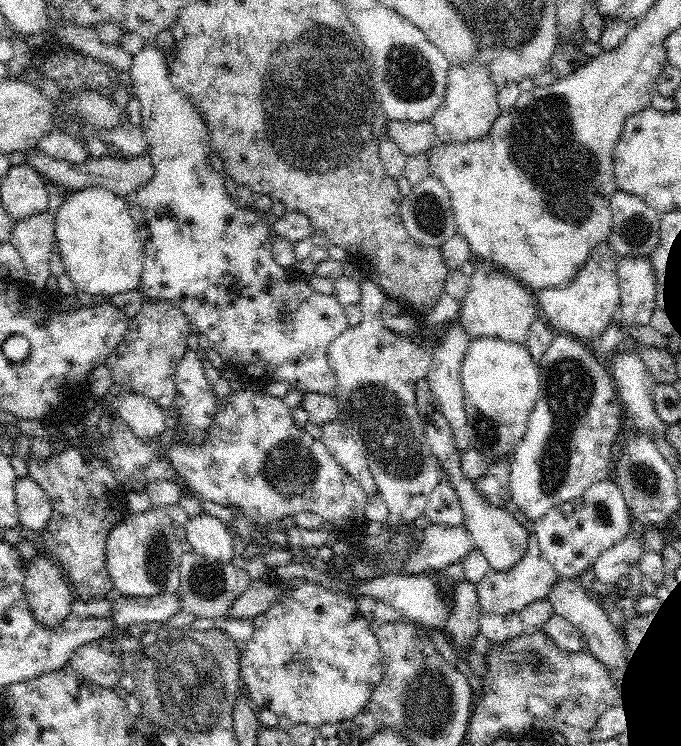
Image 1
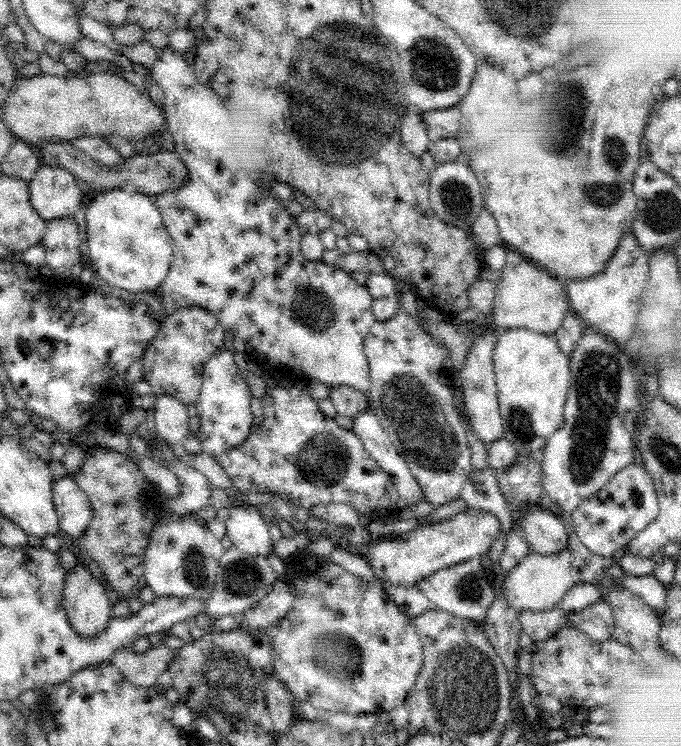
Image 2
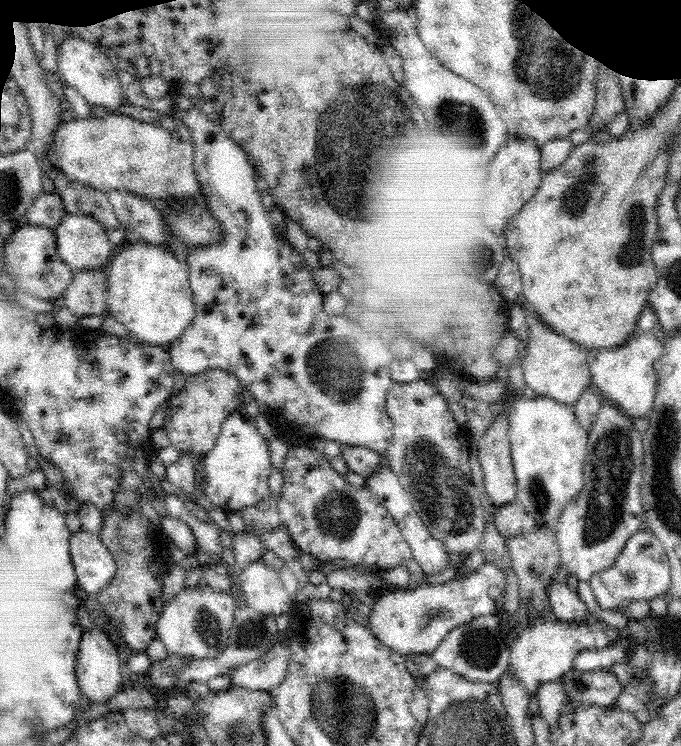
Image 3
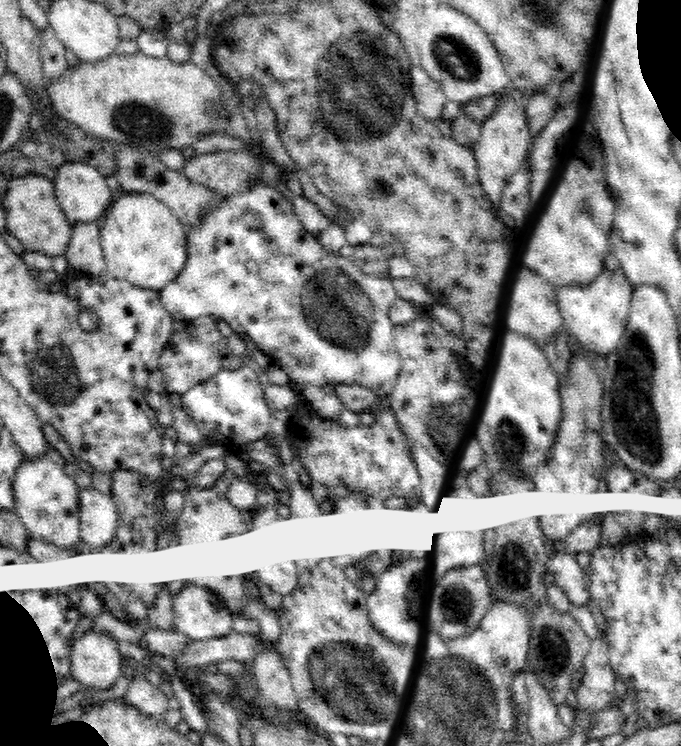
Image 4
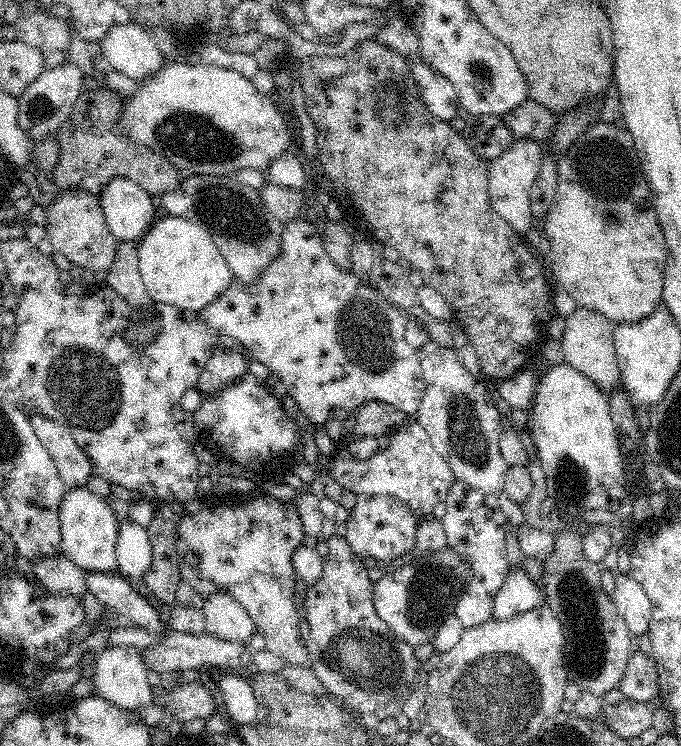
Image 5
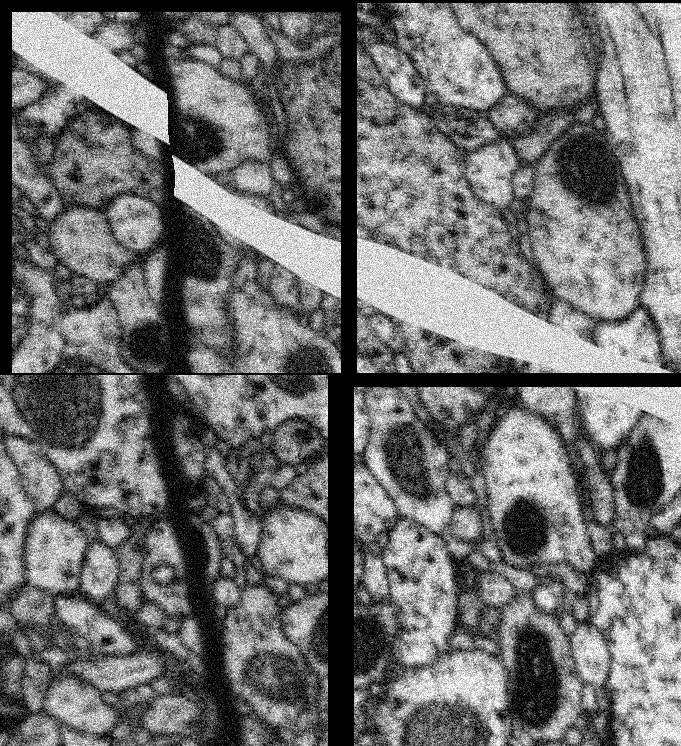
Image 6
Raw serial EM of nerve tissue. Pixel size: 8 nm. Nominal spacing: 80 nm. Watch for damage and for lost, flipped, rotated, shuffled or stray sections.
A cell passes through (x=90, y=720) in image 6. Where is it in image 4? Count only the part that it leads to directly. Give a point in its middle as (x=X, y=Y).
(x=96, y=658)

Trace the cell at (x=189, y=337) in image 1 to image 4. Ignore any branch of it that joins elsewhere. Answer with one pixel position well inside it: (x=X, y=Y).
(x=191, y=357)

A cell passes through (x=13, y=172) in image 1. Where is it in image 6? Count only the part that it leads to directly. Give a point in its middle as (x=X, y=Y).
(x=137, y=222)

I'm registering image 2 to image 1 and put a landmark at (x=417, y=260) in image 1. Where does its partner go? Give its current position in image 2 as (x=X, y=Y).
(x=443, y=248)

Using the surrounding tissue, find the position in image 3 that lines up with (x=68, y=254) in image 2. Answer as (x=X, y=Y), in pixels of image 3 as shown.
(x=87, y=302)

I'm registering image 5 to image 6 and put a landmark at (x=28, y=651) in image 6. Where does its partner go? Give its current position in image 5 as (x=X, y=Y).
(x=77, y=637)

